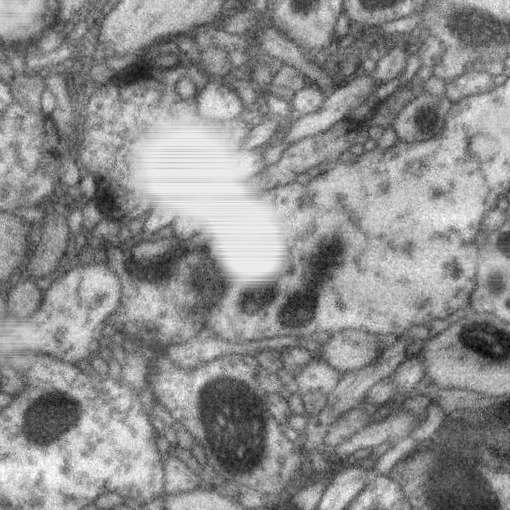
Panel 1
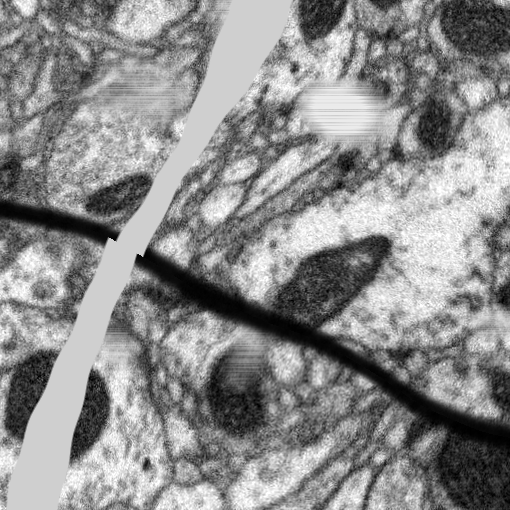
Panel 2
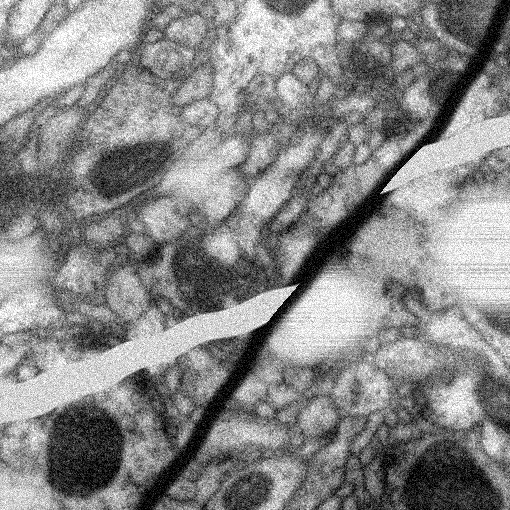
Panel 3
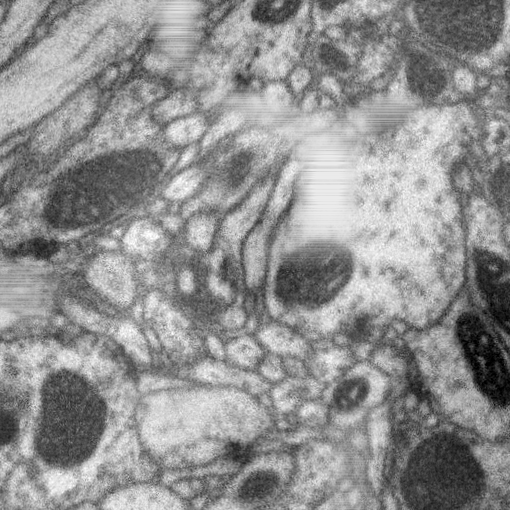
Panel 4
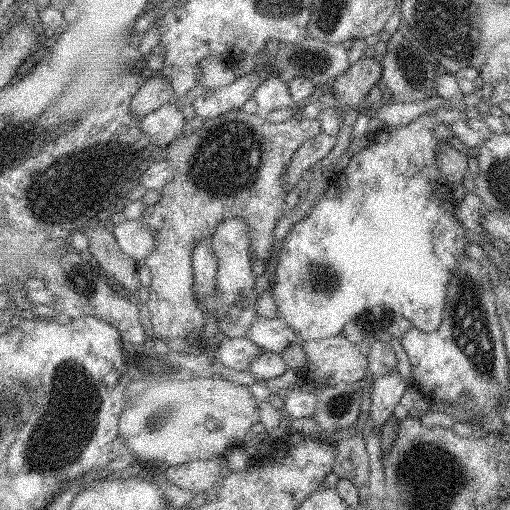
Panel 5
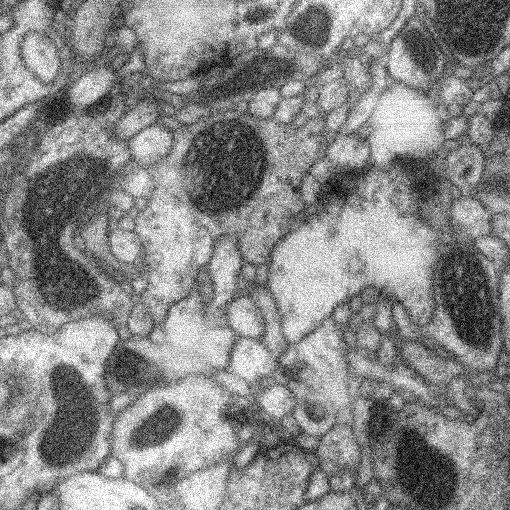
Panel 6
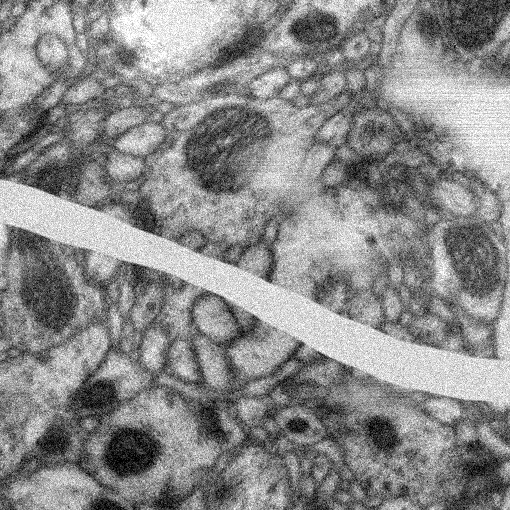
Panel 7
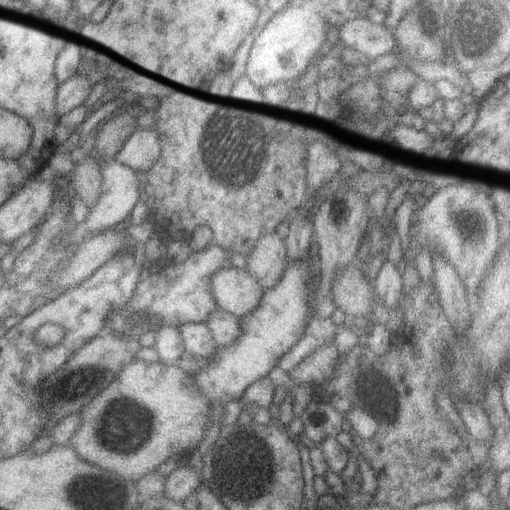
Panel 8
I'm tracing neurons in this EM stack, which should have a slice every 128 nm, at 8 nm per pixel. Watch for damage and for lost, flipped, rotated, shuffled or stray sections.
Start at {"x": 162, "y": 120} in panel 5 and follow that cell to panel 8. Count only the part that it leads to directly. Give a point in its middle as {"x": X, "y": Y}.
{"x": 143, "y": 150}

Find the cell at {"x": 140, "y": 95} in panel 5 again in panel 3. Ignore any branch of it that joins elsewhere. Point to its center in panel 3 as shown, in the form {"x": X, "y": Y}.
{"x": 200, "y": 84}

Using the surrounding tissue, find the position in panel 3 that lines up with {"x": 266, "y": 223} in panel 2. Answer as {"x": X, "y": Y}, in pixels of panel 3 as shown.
{"x": 292, "y": 204}

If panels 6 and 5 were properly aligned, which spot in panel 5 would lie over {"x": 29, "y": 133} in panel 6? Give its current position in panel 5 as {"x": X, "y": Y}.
{"x": 22, "y": 137}

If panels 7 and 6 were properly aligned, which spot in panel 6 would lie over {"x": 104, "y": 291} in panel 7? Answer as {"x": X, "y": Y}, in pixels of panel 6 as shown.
{"x": 113, "y": 275}

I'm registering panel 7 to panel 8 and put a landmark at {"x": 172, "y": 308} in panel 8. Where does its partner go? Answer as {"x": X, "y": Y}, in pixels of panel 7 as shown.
{"x": 147, "y": 330}

